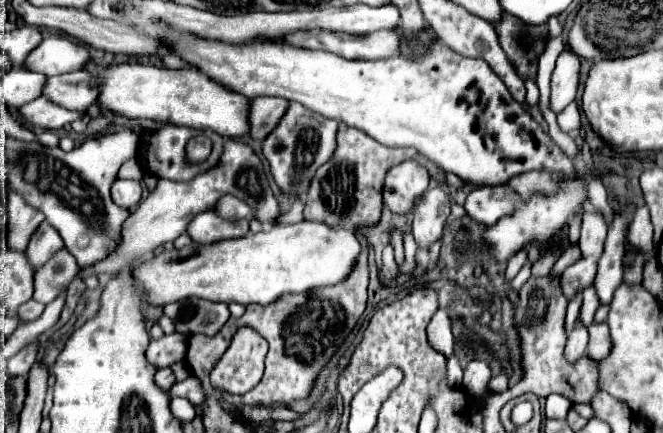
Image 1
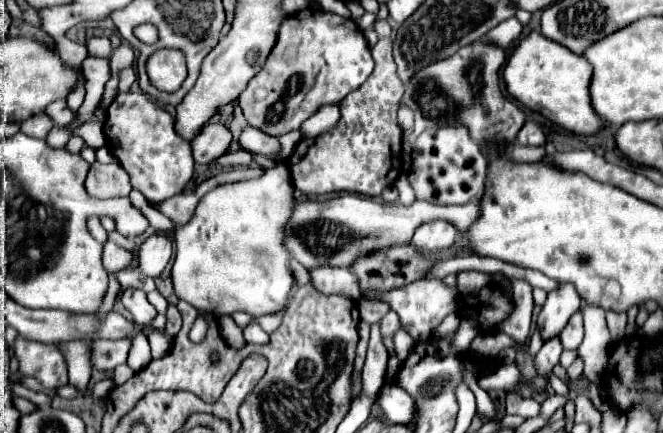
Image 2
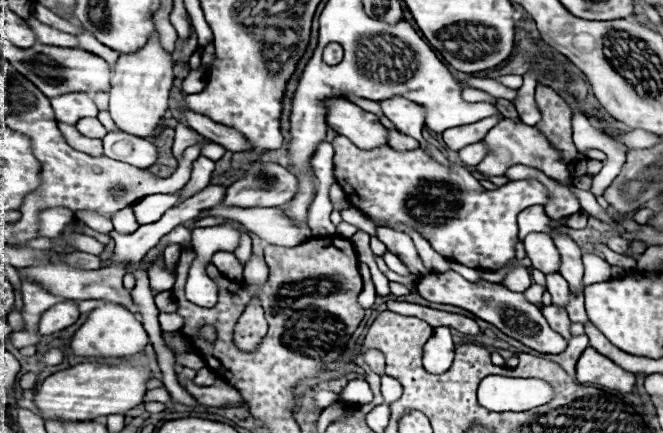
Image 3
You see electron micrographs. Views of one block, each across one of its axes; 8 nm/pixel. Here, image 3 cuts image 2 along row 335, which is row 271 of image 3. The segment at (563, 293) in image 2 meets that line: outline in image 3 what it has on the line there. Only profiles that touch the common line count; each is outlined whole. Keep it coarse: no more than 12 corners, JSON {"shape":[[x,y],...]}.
{"shape":[[546,232],[524,240],[532,268],[552,274],[560,270],[560,252]]}

